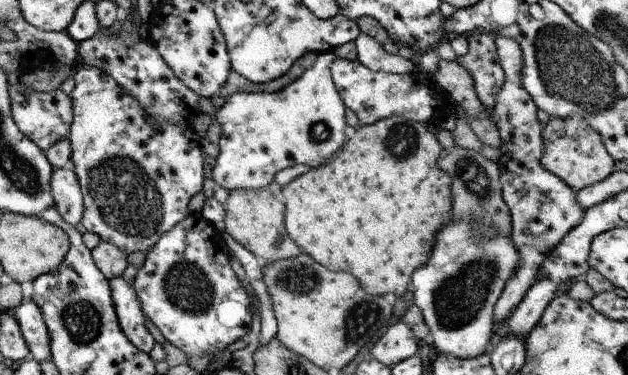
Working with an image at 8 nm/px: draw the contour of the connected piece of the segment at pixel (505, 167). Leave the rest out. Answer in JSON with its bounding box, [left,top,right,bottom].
[489,35,585,328]

